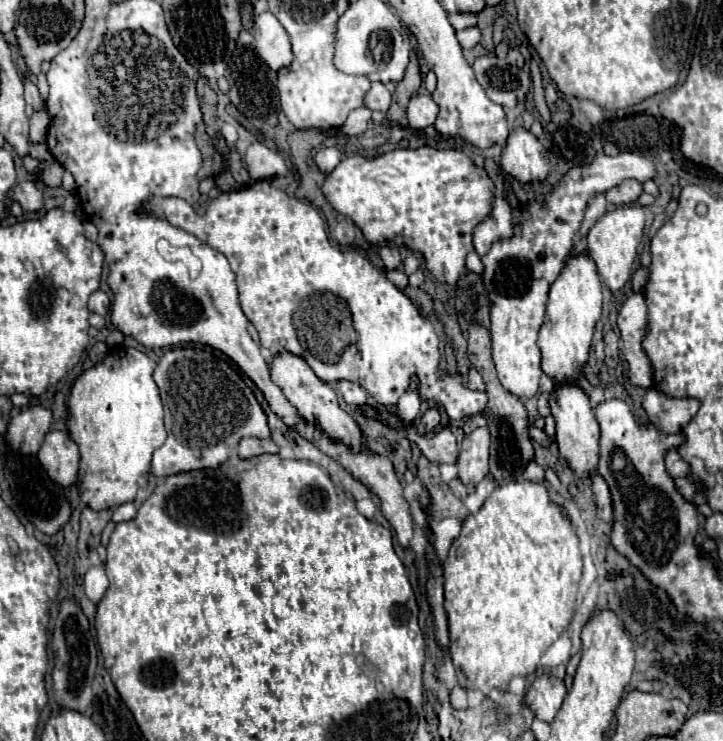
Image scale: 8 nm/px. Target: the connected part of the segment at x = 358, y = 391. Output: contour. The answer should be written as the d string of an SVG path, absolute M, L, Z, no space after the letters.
M340 380L338 382L338 390L342 392L346 404L354 404L354 406L360 406L366 402L368 394L364 388L360 388L360 384L356 382L348 382L348 380Z

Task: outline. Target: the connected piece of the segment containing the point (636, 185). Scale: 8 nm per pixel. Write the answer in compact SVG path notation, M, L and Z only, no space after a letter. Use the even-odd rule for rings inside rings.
M624 180L622 184L610 188L606 192L606 198L608 202L612 202L614 206L622 206L622 204L630 204L630 202L636 202L636 198L640 196L642 192L642 184L638 180Z

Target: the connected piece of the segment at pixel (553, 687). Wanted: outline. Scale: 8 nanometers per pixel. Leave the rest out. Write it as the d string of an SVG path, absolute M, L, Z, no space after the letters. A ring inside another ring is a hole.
M542 674L528 688L524 704L532 710L534 718L542 722L552 722L562 706L564 696L566 696L564 682L552 674Z

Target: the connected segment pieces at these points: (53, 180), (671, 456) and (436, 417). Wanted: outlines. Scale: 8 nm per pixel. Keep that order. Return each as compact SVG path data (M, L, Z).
M50 162L50 164L44 168L44 172L40 174L40 178L42 178L50 188L60 188L60 186L62 186L62 172L64 172L64 168L62 168L60 164Z
M666 450L664 462L666 462L666 470L668 470L668 474L670 474L672 478L676 478L676 476L686 476L686 474L688 474L688 464L686 464L686 462L680 458L680 454L674 452L674 450Z
M428 408L428 410L424 412L424 416L420 418L418 432L420 432L420 434L428 434L428 432L432 432L438 424L440 424L440 412L438 412L438 408Z

